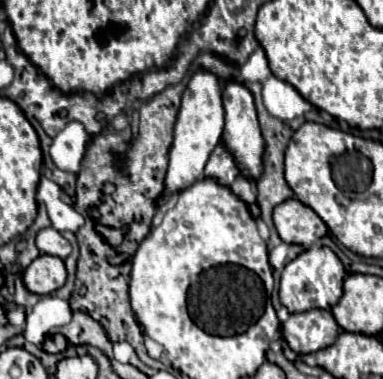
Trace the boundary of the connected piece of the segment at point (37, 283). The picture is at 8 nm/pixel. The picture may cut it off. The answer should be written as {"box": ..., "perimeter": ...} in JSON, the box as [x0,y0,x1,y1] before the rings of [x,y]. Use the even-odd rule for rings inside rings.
{"box":[23,254,67,296],"perimeter":[[[41,254],[23,272],[23,282],[29,292],[43,296],[59,290],[65,284],[65,276],[67,272],[61,258],[51,254]]]}

